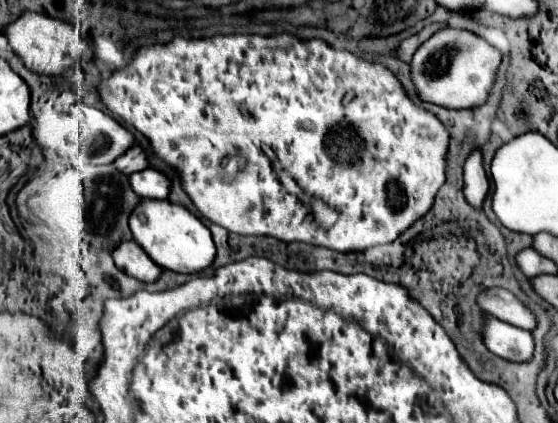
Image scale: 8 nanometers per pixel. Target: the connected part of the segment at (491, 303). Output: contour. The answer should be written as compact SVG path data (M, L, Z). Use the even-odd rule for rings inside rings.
M493 289L493 293L485 293L485 297L479 297L479 305L505 323L513 323L527 331L537 327L537 315L507 289Z

